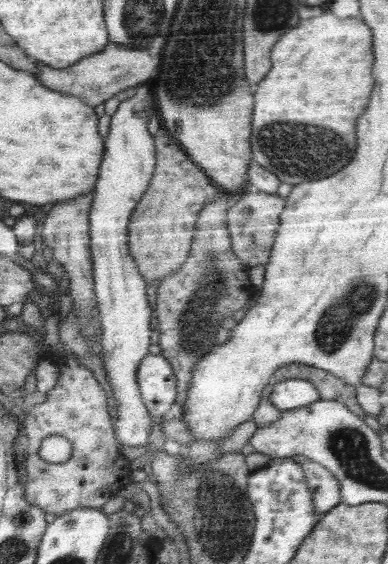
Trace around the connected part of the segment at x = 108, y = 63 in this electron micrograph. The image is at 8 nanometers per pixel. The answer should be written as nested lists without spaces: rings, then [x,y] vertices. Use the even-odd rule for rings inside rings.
[[[118,43],[118,45],[108,45],[108,51],[82,59],[68,69],[56,69],[46,63],[40,63],[38,77],[40,81],[48,83],[48,87],[52,87],[64,95],[72,95],[74,99],[95,108],[118,93],[128,88],[140,87],[140,83],[154,77],[156,71],[159,71],[158,65],[160,65],[161,59],[161,53],[151,55],[149,47],[126,47]]]

